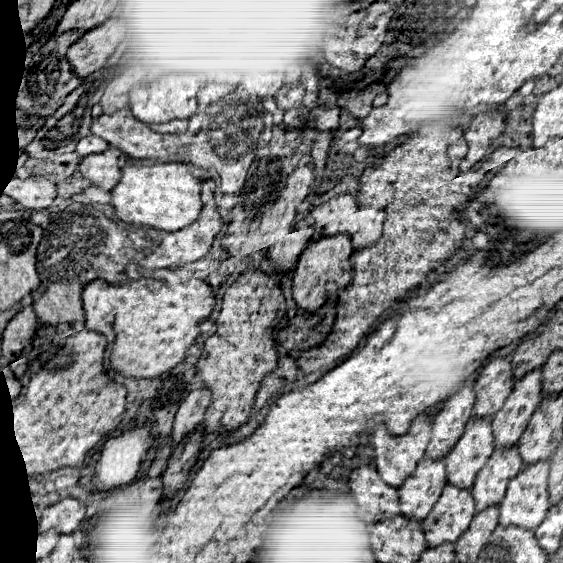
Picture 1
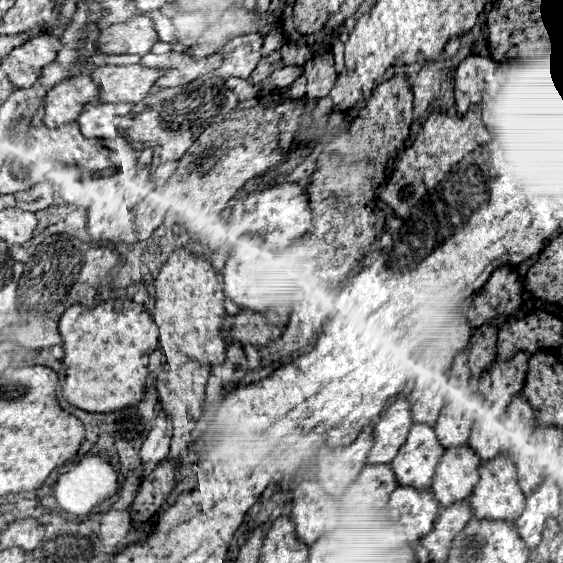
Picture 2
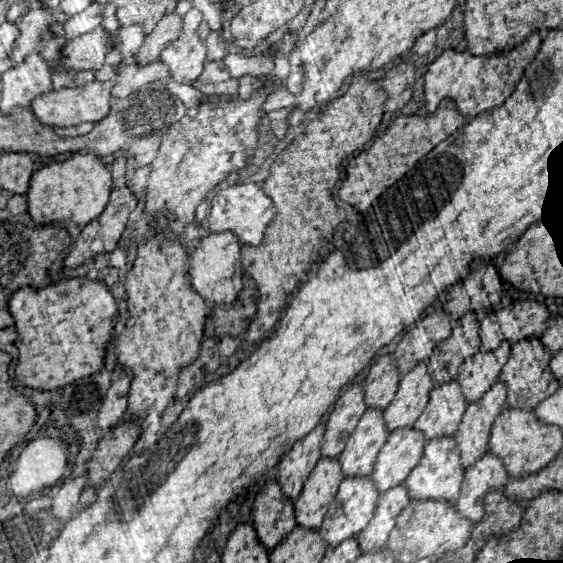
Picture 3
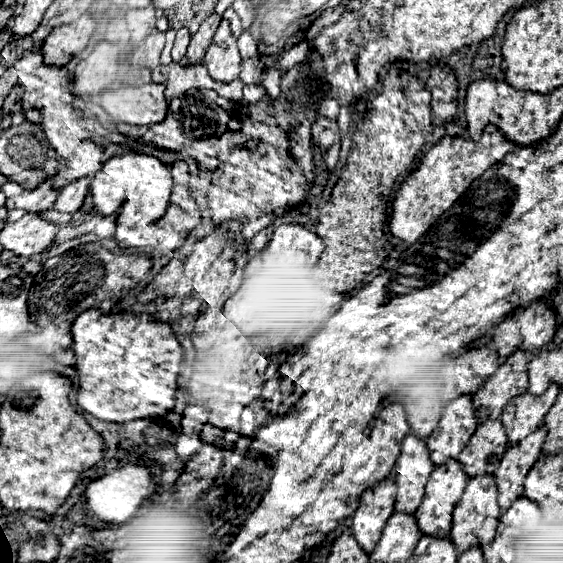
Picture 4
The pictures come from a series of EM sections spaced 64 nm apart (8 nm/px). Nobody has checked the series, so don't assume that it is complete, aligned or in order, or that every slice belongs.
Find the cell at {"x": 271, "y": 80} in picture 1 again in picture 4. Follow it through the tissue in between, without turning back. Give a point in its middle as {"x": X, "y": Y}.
{"x": 222, "y": 62}

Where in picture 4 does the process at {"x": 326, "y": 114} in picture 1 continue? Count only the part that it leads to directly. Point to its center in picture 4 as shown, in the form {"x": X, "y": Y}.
{"x": 271, "y": 81}

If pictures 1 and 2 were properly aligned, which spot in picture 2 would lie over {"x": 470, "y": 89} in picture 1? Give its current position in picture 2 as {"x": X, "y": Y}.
{"x": 406, "y": 52}

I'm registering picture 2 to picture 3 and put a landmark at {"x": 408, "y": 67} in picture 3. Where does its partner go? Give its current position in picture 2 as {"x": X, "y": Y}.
{"x": 439, "y": 63}

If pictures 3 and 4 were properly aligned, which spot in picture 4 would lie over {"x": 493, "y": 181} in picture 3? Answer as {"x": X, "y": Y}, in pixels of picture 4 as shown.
{"x": 550, "y": 201}

